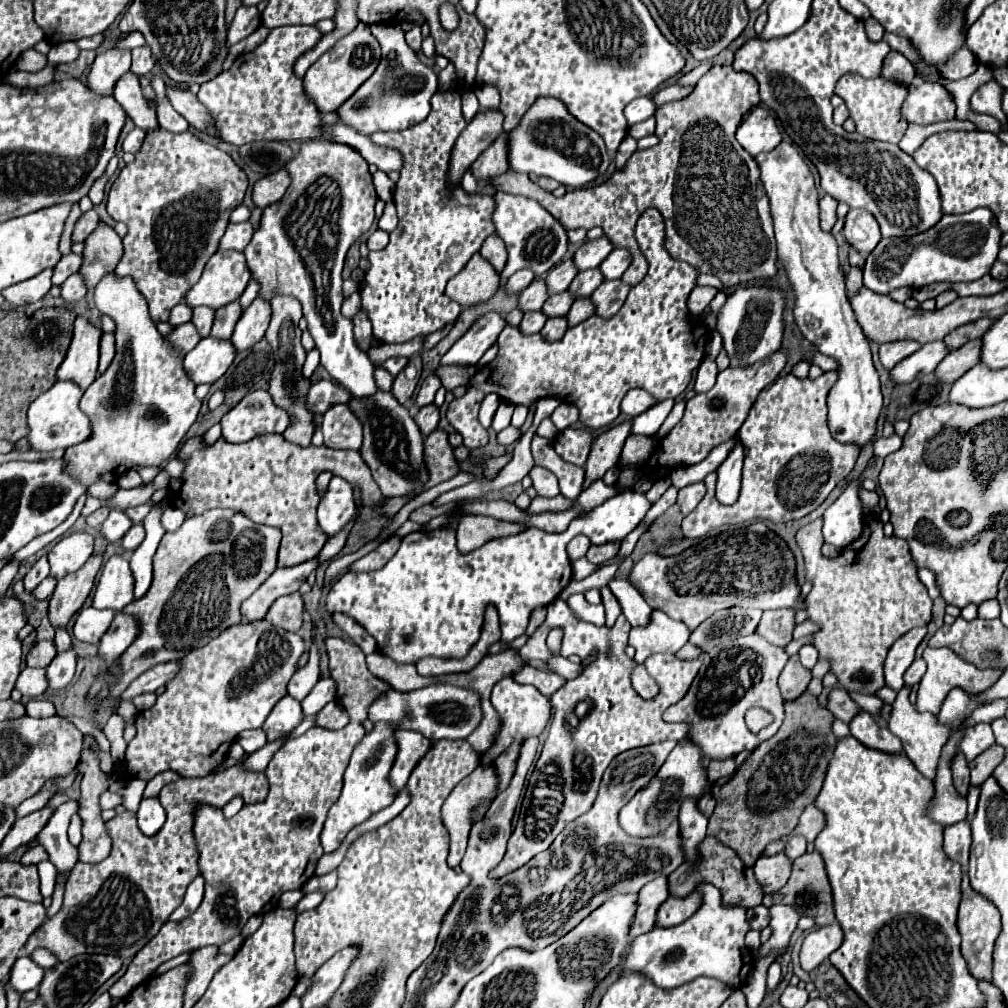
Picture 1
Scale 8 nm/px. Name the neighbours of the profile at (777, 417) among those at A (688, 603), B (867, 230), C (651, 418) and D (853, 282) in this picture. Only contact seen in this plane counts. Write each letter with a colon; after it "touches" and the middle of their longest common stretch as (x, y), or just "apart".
A: touches (737, 528)
B: apart
C: apart
D: apart

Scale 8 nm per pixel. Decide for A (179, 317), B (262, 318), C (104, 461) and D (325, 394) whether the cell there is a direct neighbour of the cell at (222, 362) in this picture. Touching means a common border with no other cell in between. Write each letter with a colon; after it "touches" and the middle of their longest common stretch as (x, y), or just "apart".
A: apart
B: touches (233, 345)
C: touches (186, 372)
D: apart

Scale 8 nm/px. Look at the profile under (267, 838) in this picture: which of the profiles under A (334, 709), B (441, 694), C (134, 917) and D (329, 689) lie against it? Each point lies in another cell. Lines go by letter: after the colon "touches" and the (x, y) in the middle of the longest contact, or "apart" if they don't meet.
A: touches (345, 725)
B: touches (374, 700)
C: touches (194, 834)
D: touches (336, 686)

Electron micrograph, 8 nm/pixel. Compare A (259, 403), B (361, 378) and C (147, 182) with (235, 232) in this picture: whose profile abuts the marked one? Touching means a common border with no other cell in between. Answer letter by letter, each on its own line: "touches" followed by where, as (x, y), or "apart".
A: apart
B: touches (249, 241)
C: touches (223, 235)

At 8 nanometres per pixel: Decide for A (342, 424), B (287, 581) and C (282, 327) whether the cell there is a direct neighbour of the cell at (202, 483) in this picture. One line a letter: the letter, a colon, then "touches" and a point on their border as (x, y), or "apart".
A: touches (340, 448)
B: touches (297, 564)
C: touches (294, 442)

